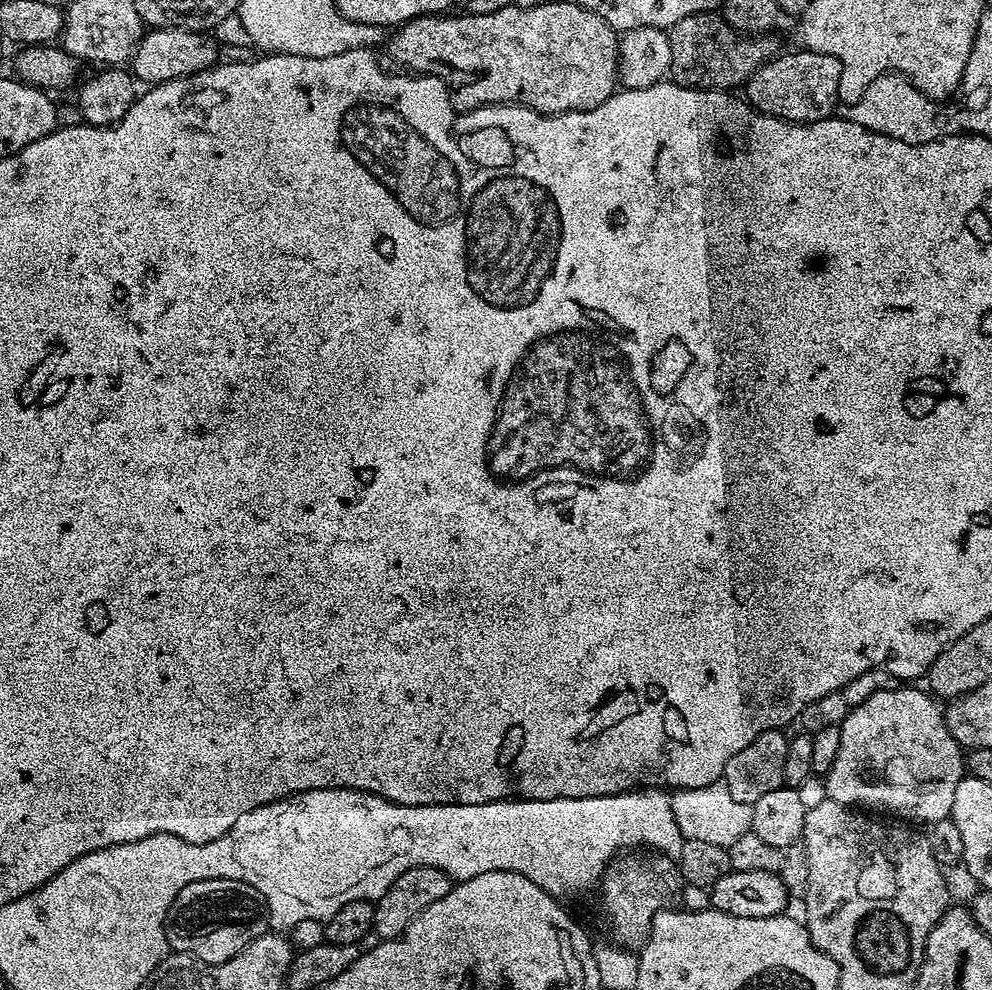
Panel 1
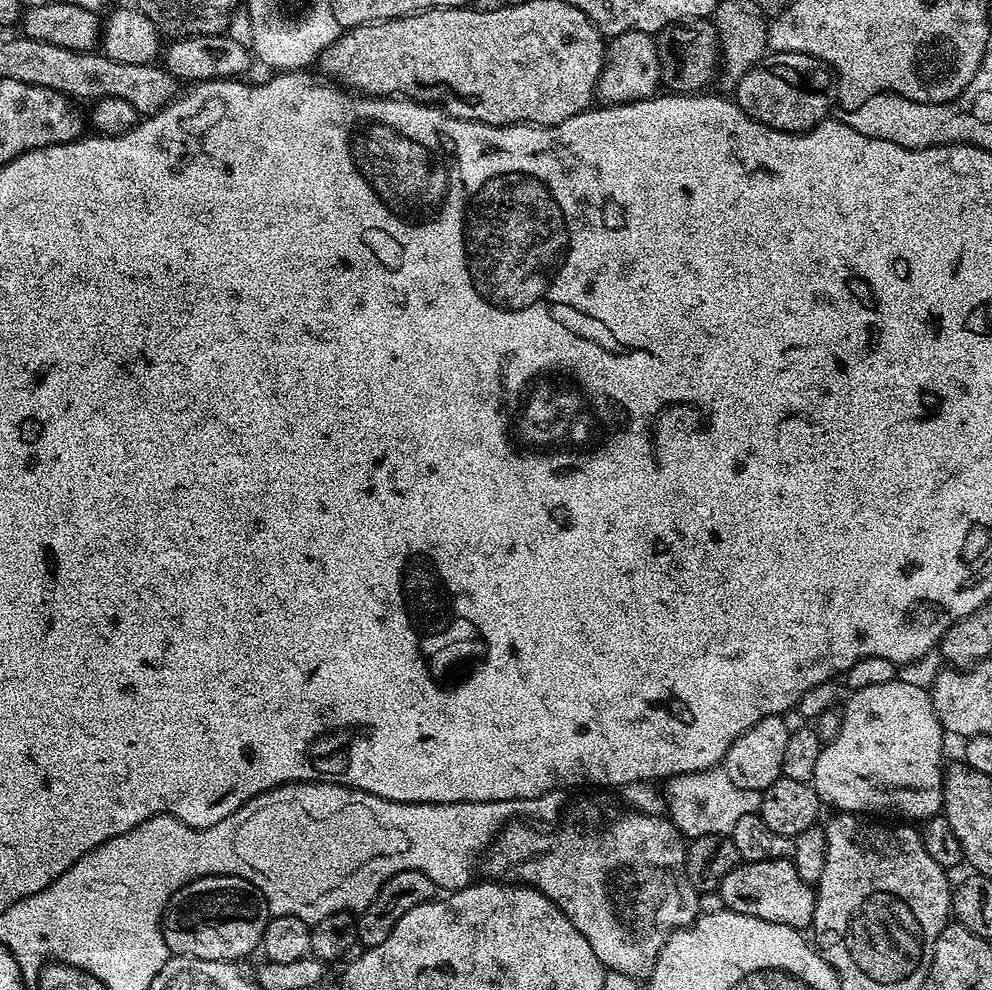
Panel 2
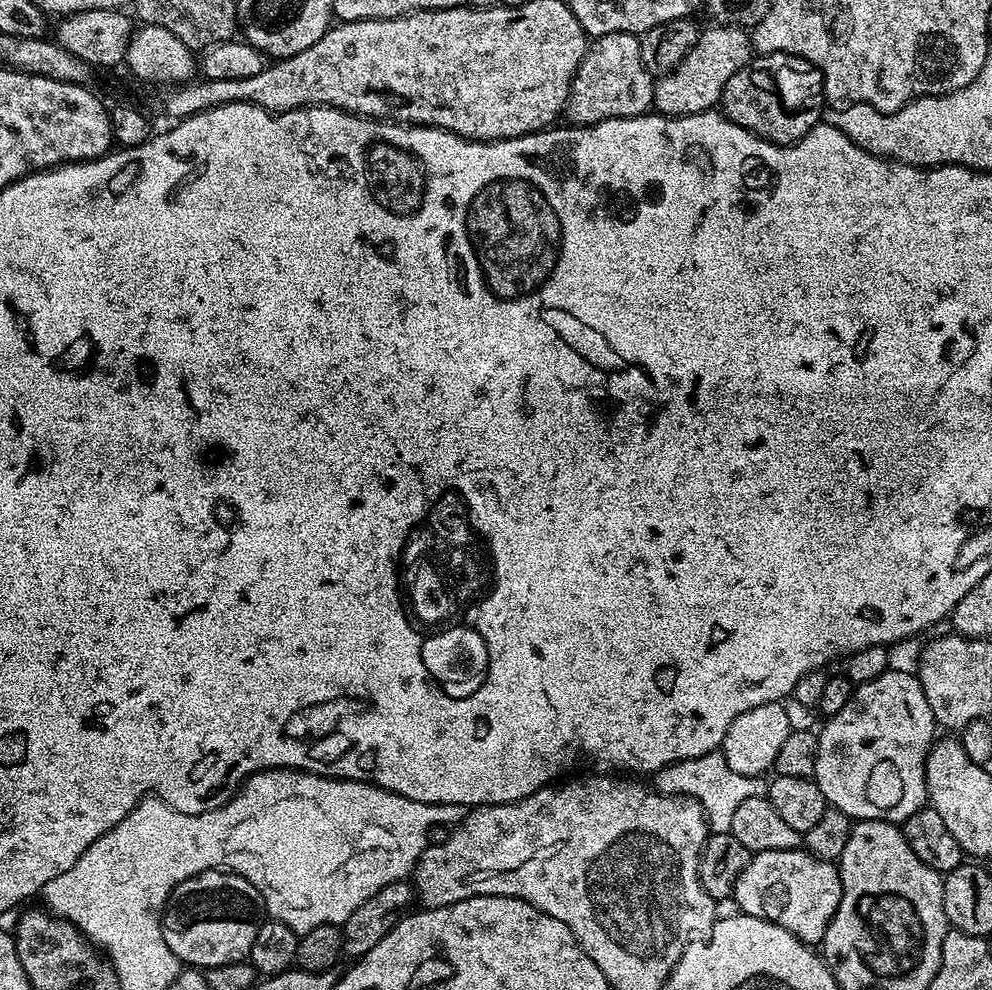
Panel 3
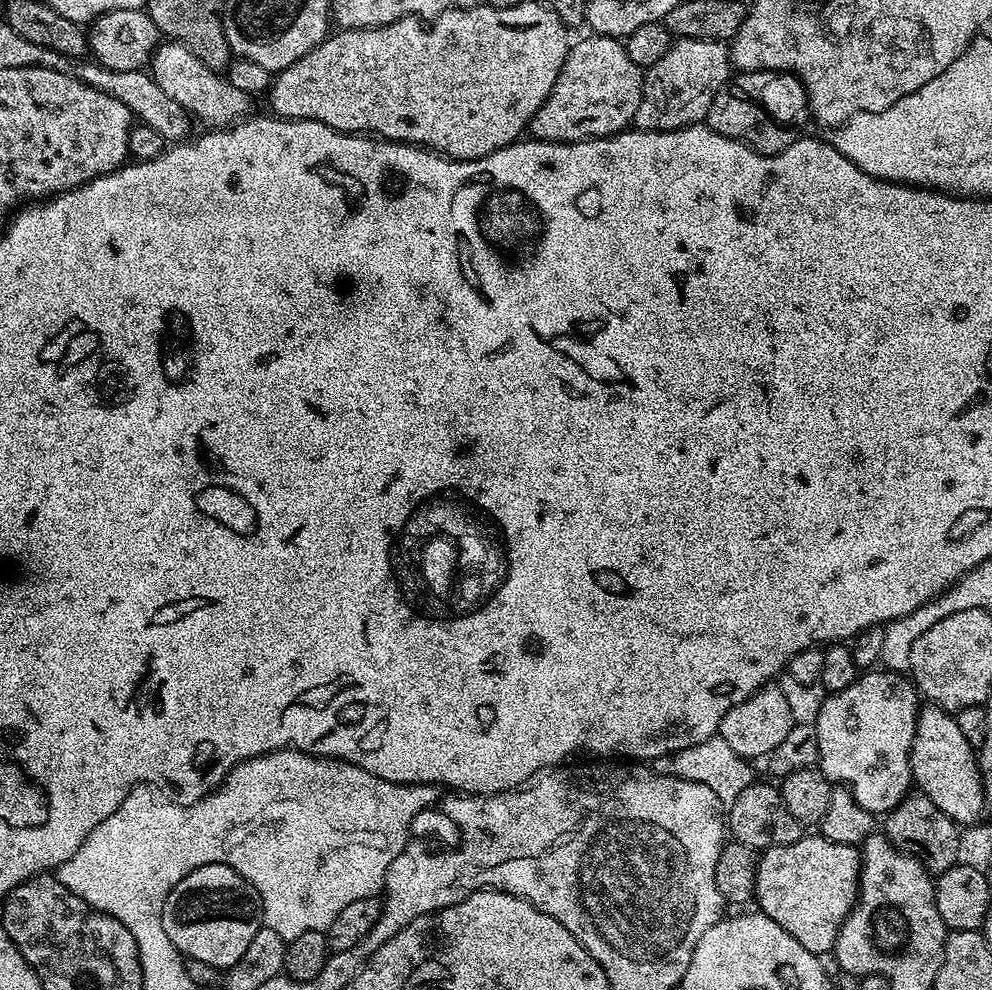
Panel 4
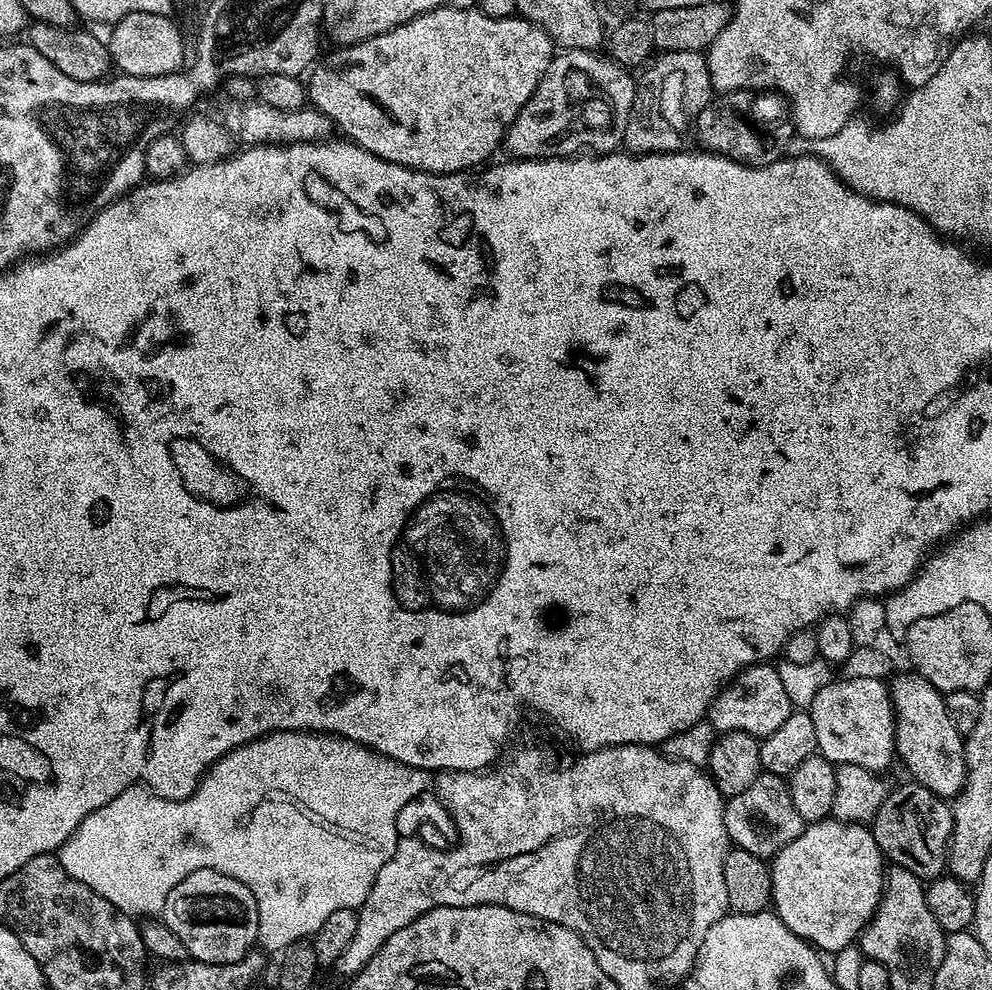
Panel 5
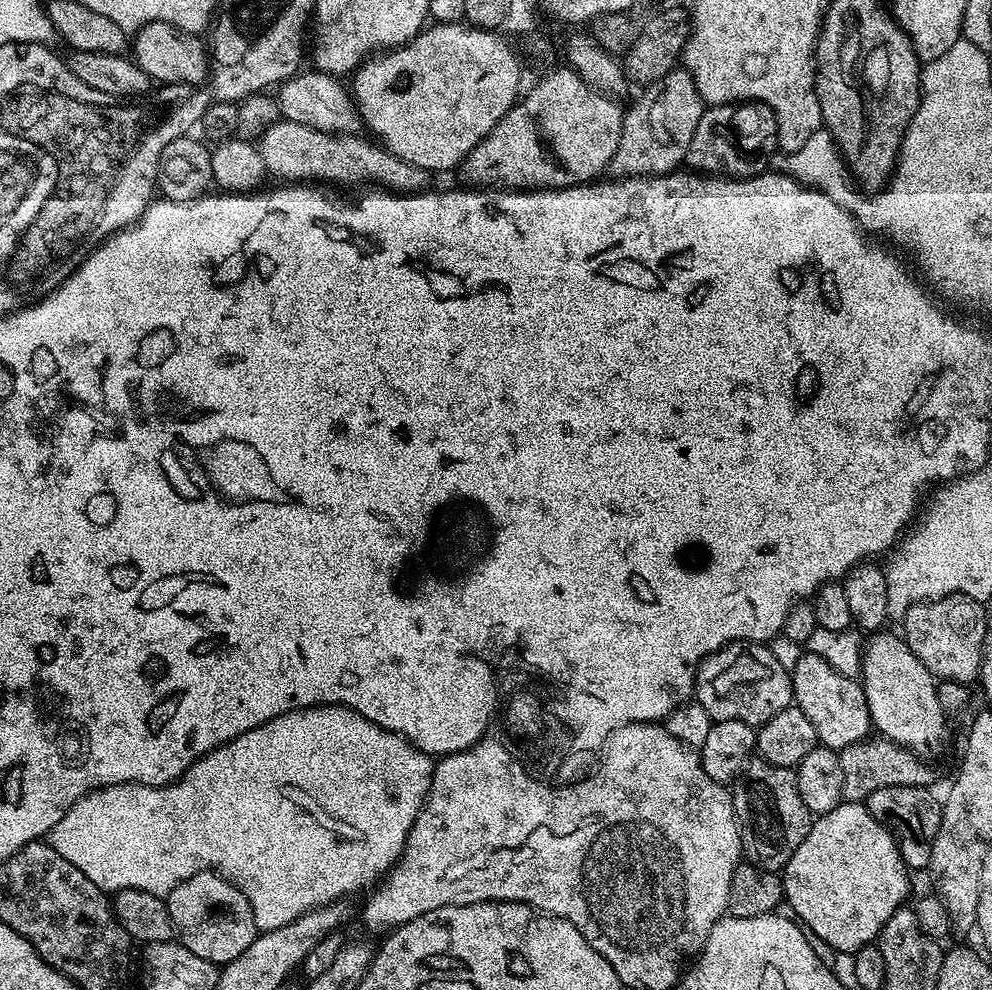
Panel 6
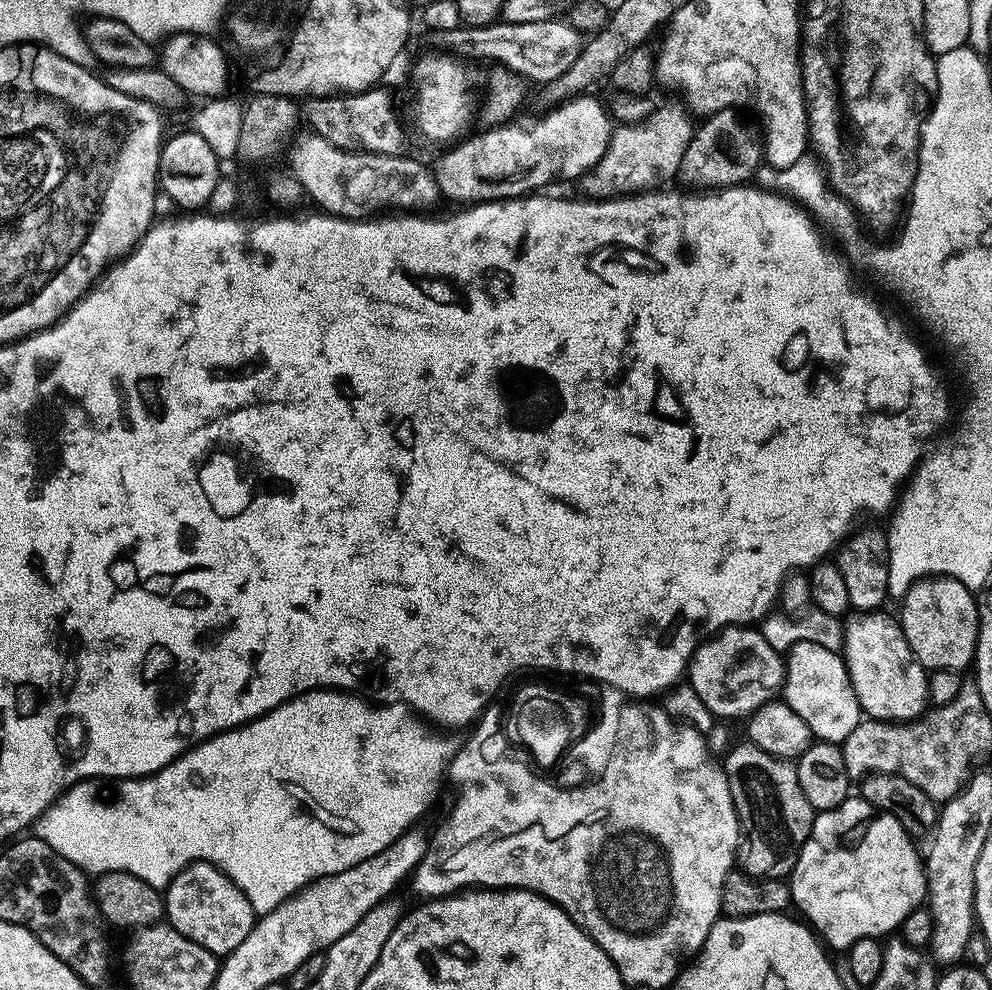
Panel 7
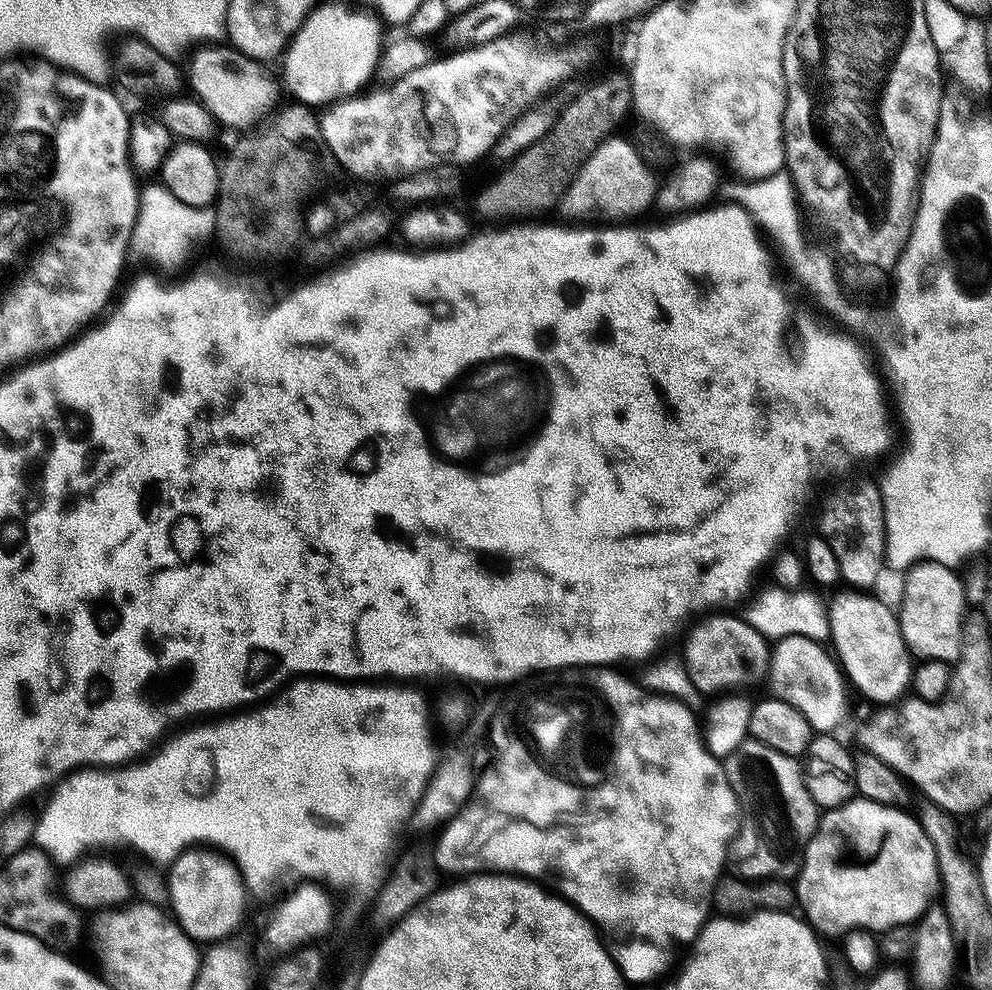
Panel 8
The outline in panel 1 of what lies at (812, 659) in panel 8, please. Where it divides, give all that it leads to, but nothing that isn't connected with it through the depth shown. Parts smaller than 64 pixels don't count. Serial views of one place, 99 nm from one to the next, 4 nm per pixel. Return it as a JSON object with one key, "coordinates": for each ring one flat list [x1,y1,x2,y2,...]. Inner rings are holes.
{"coordinates":[[898,686,894,690,882,690,878,694,870,694,870,698,866,698,866,702,858,707,849,708,848,717,840,724,842,743,838,745,838,758,834,758,826,773,827,799,839,804,859,806,864,810,877,808,880,811,877,813,904,822,924,824,920,826,931,826,951,817,954,790,958,790,958,782,966,775,966,752,954,734,950,734,941,705,936,705,939,703,923,687,916,687,920,686]]}

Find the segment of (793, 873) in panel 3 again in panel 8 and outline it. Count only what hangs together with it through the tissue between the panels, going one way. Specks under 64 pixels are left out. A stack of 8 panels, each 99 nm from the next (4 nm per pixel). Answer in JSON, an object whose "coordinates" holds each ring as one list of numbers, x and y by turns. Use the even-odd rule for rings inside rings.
{"coordinates":[[863,798,850,799,821,815,816,832,804,851,800,871,794,877,799,911,824,938,840,938,854,928,867,928,873,934,883,934,890,928,911,925,928,911,935,901,932,899,935,896,937,899,939,888,940,871,936,865,934,846,915,815,904,808,891,808,882,802]]}

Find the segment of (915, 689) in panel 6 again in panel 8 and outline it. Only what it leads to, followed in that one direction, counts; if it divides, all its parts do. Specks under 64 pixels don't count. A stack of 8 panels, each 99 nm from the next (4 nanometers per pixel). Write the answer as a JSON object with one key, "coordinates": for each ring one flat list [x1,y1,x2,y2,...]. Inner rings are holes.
{"coordinates":[[844,590,827,605,830,644,847,683,876,706,899,701,912,683,913,657,902,638,897,613,864,590]]}

